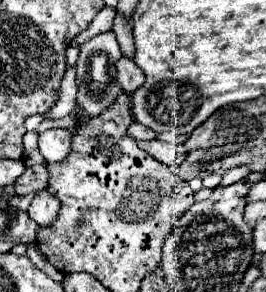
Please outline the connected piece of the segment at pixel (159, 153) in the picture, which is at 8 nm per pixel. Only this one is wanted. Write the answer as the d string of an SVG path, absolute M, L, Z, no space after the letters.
M160 139L140 141L138 147L144 149L148 155L152 155L154 159L166 163L168 167L178 167L178 165L182 165L182 161L186 159L186 153L188 153L184 145L172 145L172 143L168 143L168 141L160 141Z

